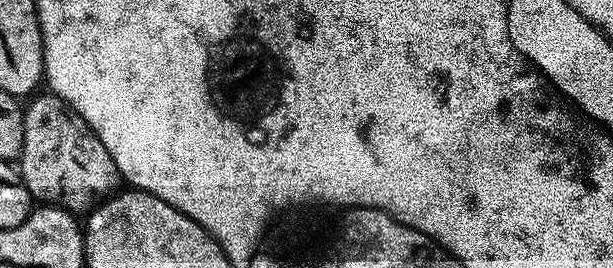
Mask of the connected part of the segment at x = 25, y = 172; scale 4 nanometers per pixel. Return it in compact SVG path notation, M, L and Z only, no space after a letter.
M37 95L24 113L24 149L20 153L18 171L20 179L30 190L33 201L44 206L63 208L73 214L87 214L101 202L117 195L122 188L122 177L110 150L92 132L92 127L77 112L67 107L57 96Z

